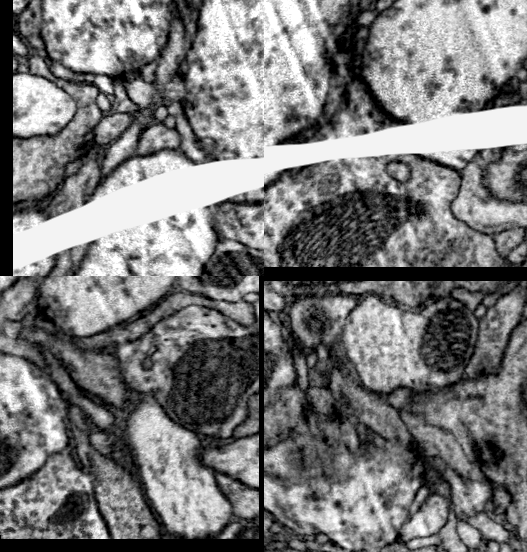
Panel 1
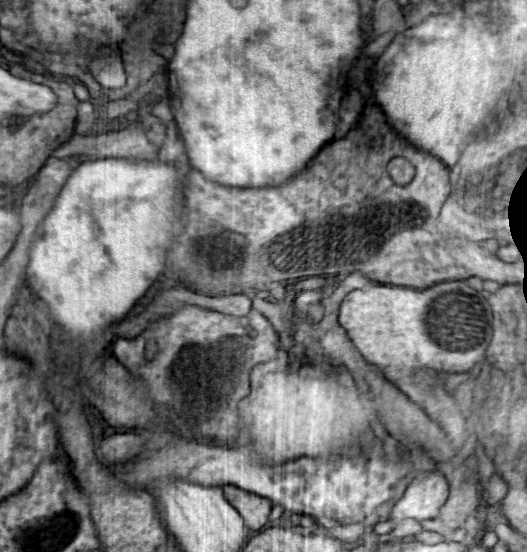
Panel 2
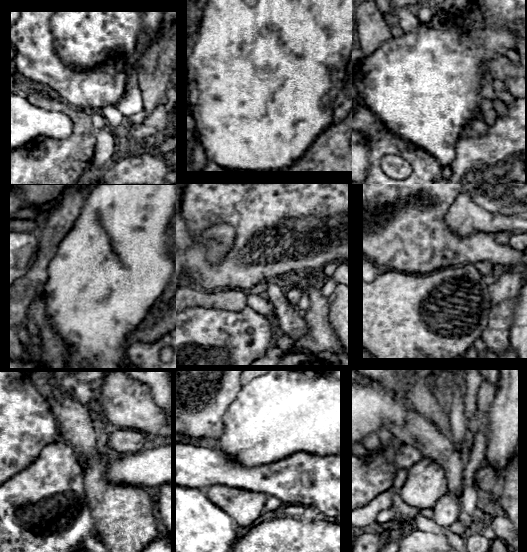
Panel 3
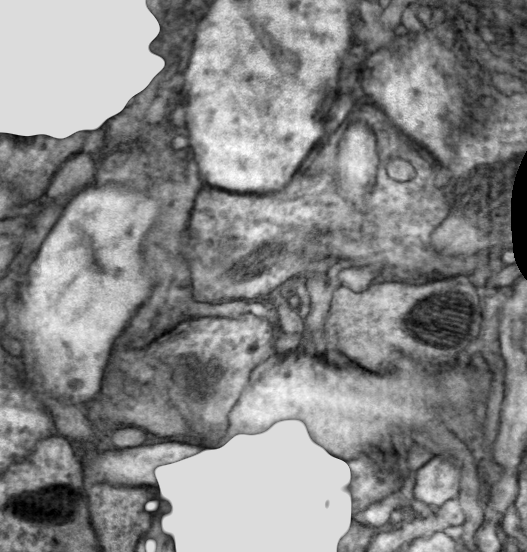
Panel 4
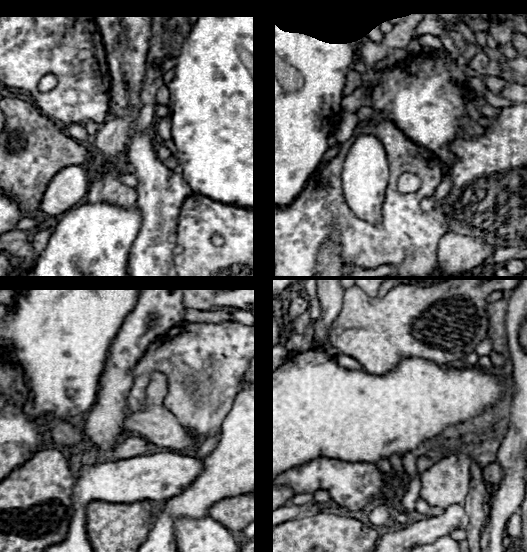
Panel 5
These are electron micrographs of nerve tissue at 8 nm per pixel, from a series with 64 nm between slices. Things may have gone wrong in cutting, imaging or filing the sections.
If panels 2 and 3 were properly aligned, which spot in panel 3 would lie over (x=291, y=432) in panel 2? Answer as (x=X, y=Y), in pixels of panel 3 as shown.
(x=286, y=430)

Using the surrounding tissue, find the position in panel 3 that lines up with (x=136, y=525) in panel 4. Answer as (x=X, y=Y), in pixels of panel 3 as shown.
(x=139, y=529)

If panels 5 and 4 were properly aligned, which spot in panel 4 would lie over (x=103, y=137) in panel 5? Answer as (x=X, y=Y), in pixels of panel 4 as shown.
(x=115, y=126)

